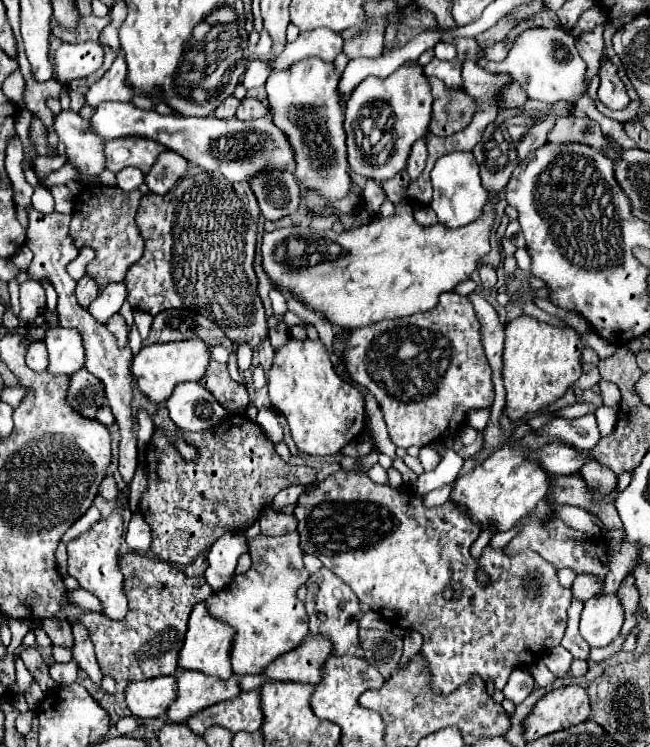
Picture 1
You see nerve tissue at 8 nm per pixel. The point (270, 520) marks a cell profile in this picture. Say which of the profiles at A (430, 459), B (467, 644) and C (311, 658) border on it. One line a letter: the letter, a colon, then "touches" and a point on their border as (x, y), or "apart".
A: apart
B: touches (297, 520)
C: apart

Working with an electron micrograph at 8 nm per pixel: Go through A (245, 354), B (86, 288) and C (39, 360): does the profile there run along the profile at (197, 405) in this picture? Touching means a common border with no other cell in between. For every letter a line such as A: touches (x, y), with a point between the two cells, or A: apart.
A: apart
B: apart
C: apart

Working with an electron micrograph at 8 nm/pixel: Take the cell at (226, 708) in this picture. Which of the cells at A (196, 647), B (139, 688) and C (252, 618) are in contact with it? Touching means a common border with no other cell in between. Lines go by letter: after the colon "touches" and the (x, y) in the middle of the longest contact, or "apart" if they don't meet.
A: apart
B: apart
C: apart

